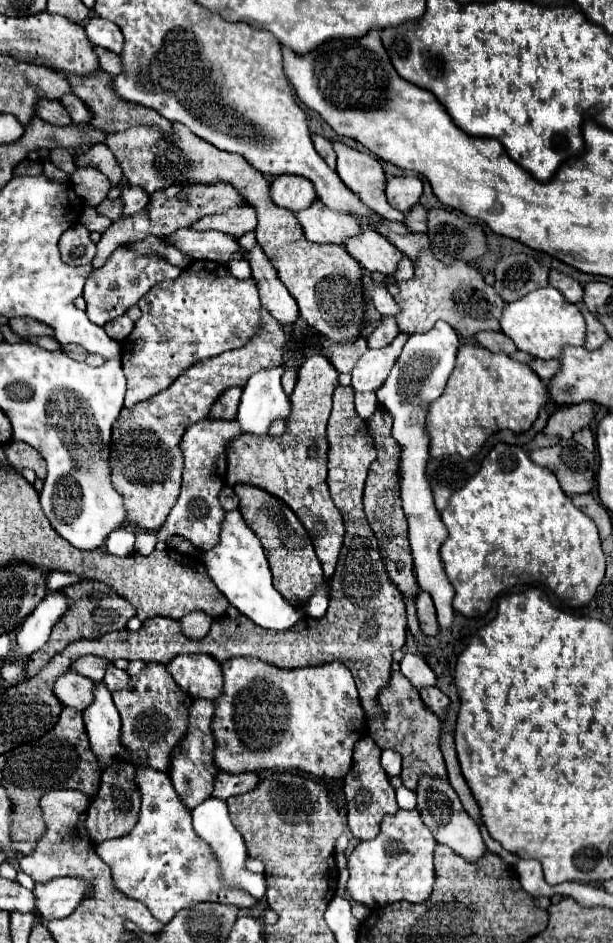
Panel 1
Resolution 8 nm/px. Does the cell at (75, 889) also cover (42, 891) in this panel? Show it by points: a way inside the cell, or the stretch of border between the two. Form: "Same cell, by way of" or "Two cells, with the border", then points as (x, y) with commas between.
Same cell, by way of (58, 895)

